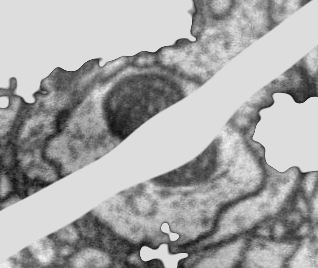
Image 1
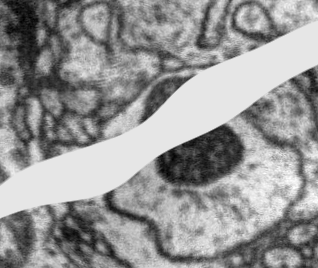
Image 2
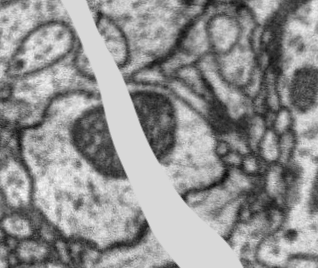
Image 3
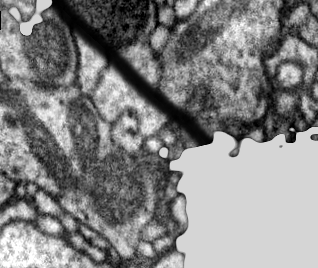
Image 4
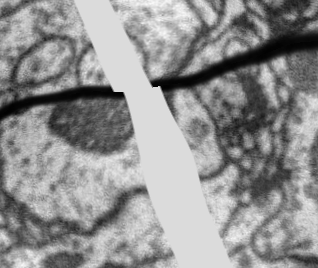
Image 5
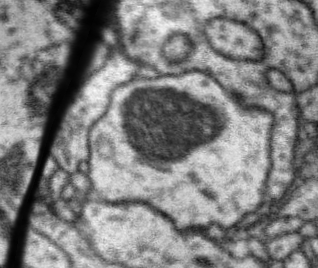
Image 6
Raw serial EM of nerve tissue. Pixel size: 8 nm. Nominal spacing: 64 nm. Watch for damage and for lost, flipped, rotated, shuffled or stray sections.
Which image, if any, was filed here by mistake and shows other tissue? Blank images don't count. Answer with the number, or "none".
4

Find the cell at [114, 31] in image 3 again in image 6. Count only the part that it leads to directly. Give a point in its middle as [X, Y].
[177, 49]

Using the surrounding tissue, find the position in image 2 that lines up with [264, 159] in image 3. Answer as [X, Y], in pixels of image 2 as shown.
[50, 141]

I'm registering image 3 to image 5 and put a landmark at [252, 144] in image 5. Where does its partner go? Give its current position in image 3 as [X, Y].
[251, 157]

